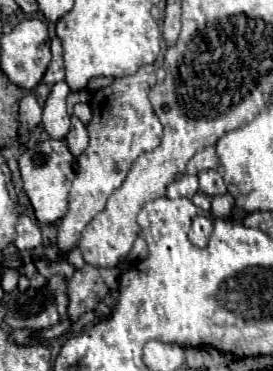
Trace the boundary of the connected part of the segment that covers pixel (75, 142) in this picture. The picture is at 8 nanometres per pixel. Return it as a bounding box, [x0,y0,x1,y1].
[66,116,88,158]

